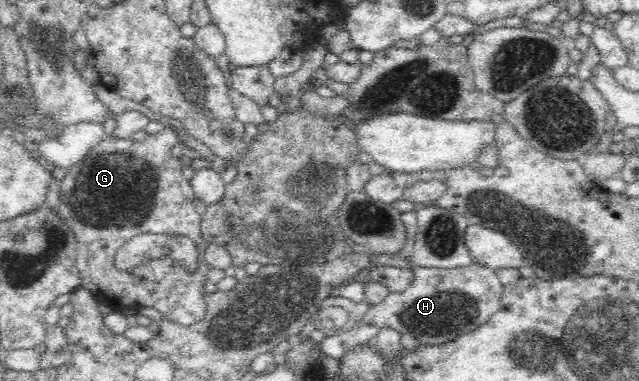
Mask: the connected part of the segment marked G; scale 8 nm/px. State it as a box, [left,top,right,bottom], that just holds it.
[54,127,210,326]

